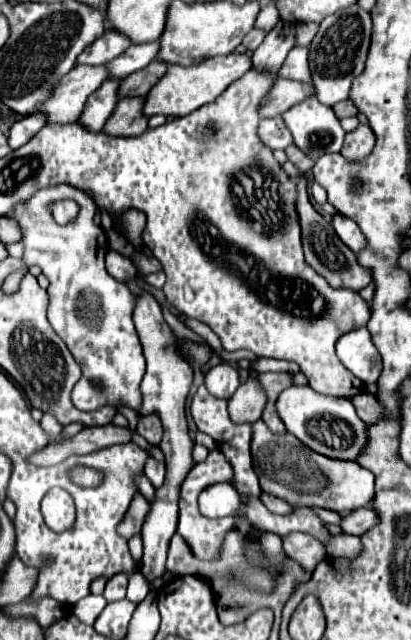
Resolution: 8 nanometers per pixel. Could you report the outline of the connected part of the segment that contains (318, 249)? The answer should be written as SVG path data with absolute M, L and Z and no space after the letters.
M300 178L298 182L298 214L300 214L300 226L302 226L302 244L304 244L304 256L306 262L322 276L330 286L334 288L348 288L354 292L360 292L364 286L370 284L372 274L370 270L362 268L356 260L356 254L334 234L334 228L330 222L326 222L310 204L306 194L306 180Z

